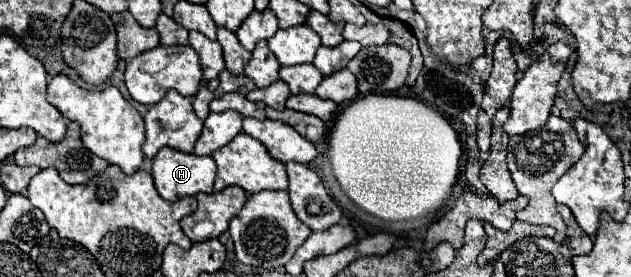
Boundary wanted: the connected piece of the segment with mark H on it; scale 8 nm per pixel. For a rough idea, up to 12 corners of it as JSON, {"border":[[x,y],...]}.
{"border":[[159,150],[155,188],[165,200],[213,192],[215,160]]}

